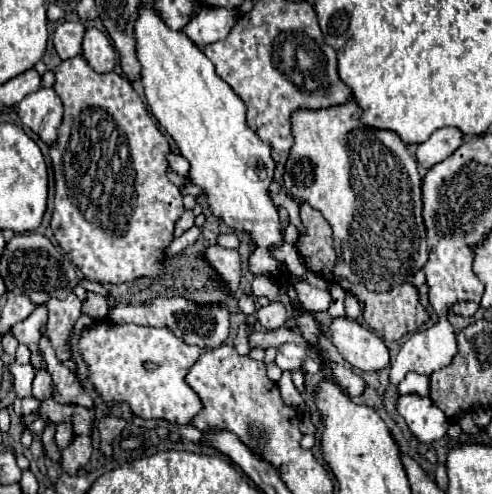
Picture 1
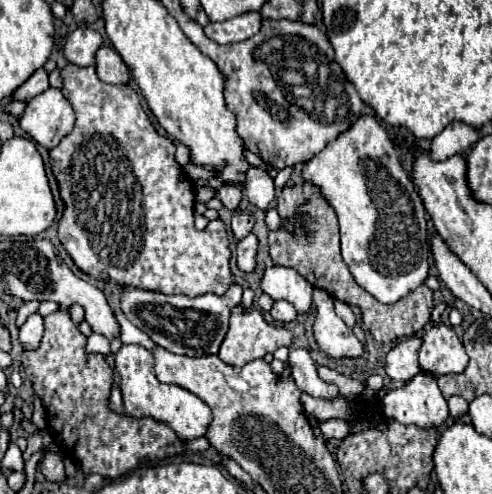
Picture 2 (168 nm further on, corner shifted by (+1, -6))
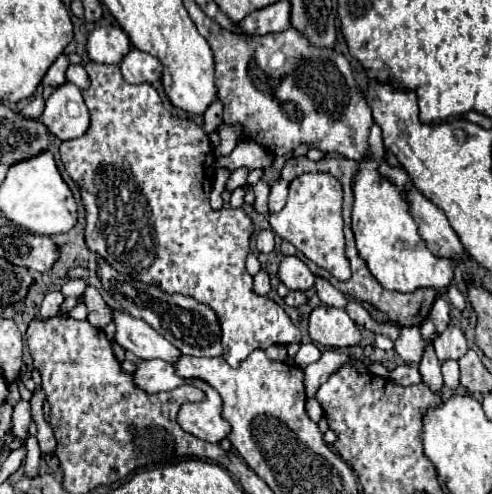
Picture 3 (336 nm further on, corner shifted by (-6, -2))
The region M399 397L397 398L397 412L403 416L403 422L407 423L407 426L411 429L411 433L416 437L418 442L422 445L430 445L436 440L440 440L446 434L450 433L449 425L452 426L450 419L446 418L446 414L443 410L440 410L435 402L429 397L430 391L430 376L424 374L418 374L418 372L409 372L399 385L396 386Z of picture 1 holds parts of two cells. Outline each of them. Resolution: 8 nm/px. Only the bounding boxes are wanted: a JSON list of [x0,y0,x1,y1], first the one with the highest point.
[[396,372,430,396],[397,394,450,445]]

